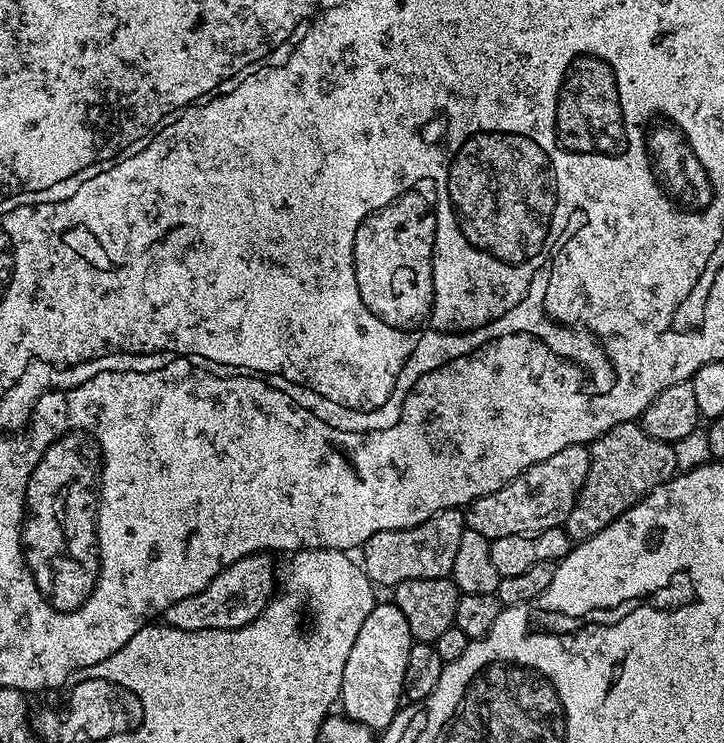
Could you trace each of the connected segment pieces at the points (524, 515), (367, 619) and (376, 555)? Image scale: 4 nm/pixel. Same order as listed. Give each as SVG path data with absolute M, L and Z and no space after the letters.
M582 440L558 446L558 450L550 450L546 458L530 462L518 470L518 474L502 482L502 486L490 490L490 494L482 494L467 505L467 523L482 530L482 534L490 538L519 532L537 532L539 528L561 523L588 483L593 455L593 449Z
M377 598L374 606L363 617L359 631L347 653L343 664L340 695L343 703L356 716L365 720L365 725L379 725L388 719L397 707L396 699L400 696L400 688L404 684L406 658L410 658L410 650L414 641L412 631L406 622L406 614L402 614L402 606L394 598Z
M443 508L413 524L378 530L359 545L358 552L364 555L362 567L376 582L395 582L403 576L445 571L454 558L454 548L458 546L461 527L461 513L454 508Z

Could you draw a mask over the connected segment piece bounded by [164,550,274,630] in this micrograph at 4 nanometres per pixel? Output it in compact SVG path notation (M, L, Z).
M262 550L237 557L227 567L221 568L202 591L168 607L164 619L174 626L185 627L186 630L231 630L242 626L254 612L252 600L256 596L256 590L262 592L270 586L270 565L273 563L273 557Z

